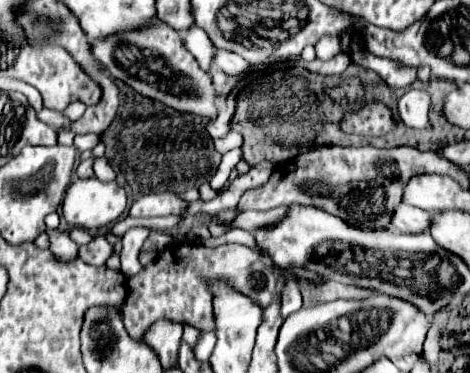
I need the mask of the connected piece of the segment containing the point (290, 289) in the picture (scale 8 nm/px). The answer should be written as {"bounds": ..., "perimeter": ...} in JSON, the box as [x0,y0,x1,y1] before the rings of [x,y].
{"bounds":[280,281,302,317],"perimeter":[[[288,281],[282,293],[282,307],[280,313],[282,317],[288,317],[290,313],[298,311],[302,307],[302,295],[300,295],[300,287],[294,281]]]}

